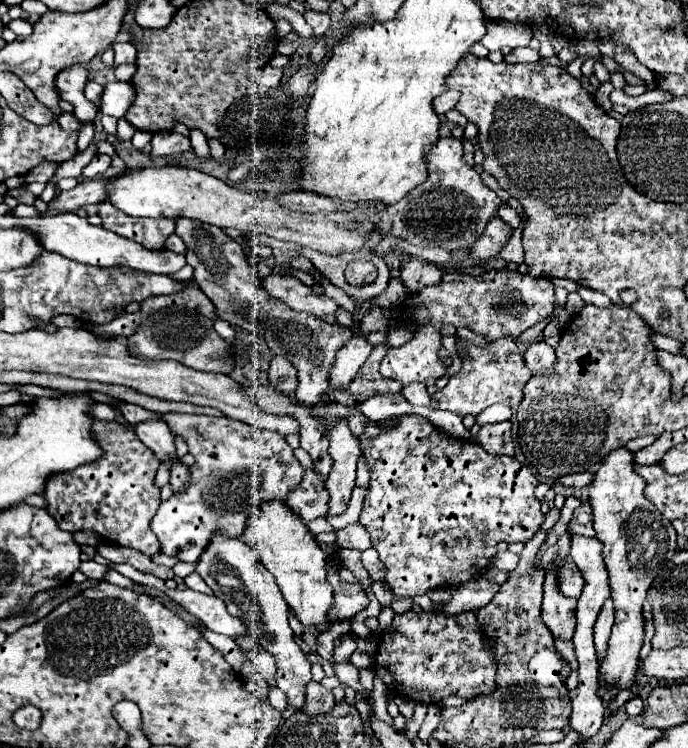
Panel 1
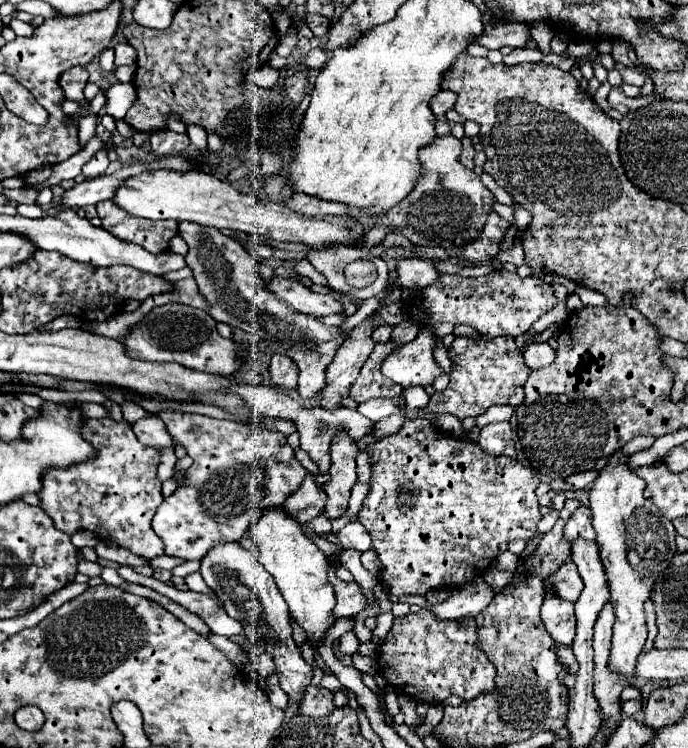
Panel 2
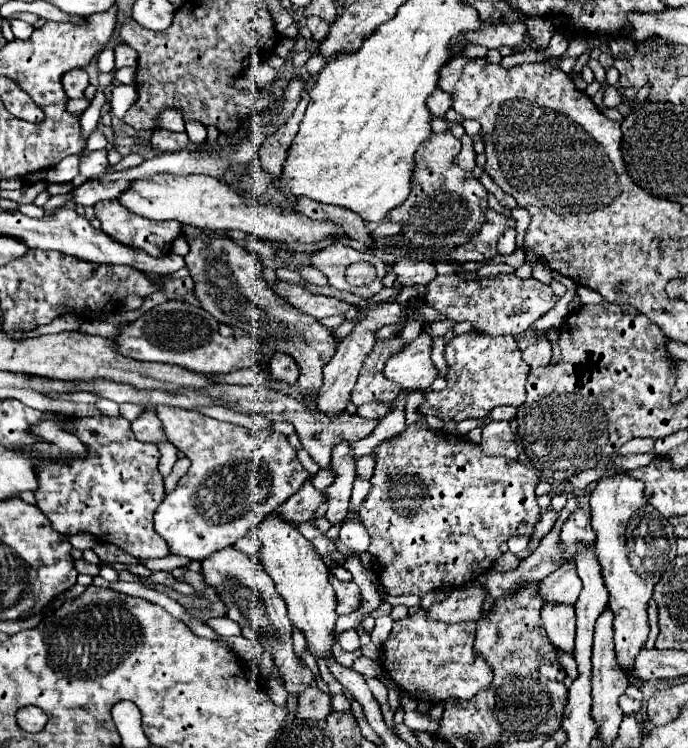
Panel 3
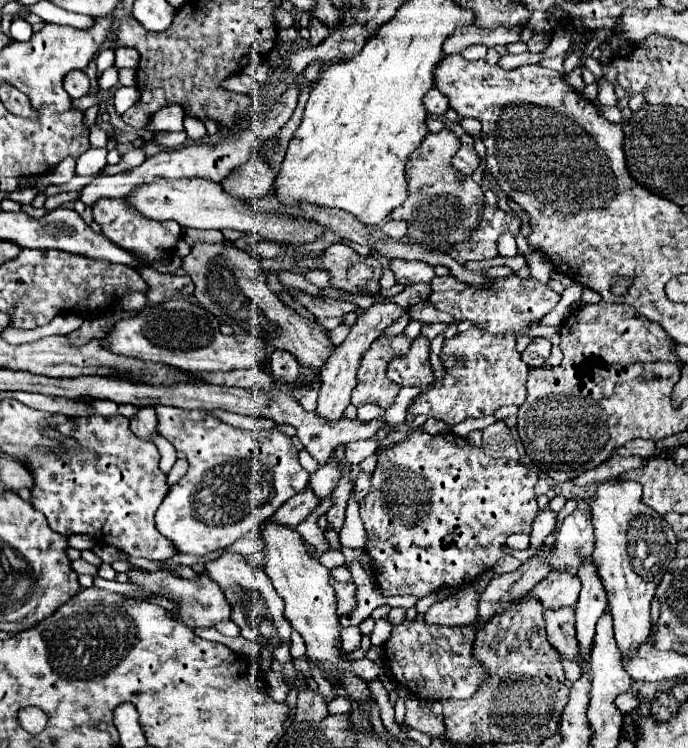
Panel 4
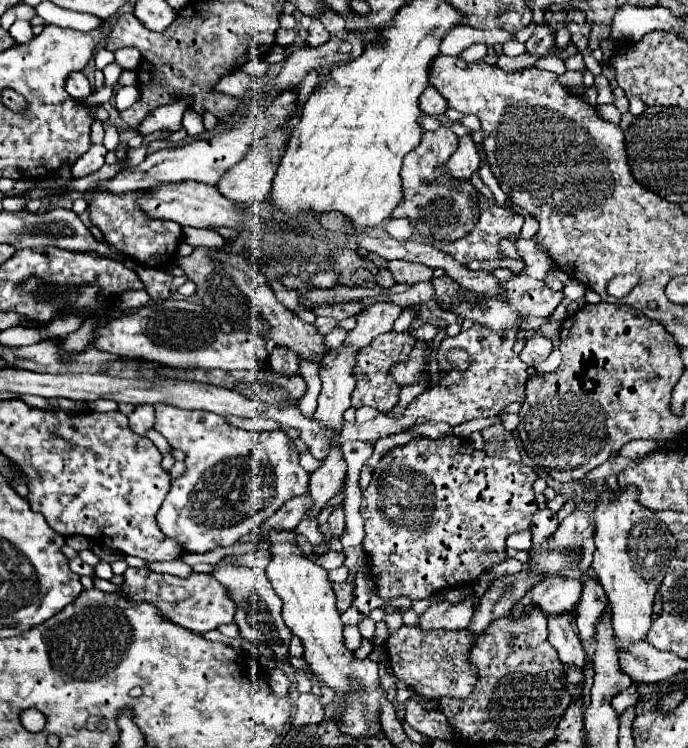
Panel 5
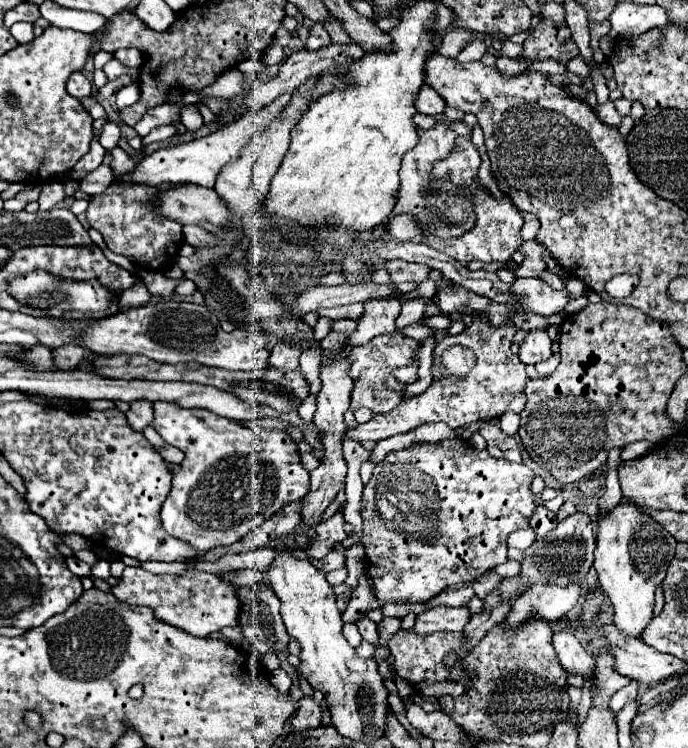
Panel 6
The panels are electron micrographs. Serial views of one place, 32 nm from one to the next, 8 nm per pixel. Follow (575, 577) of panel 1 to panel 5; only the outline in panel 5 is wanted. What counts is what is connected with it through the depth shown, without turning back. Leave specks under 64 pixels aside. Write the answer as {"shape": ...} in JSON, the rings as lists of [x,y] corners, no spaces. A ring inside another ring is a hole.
{"shape":[[[550,576],[544,582],[532,586],[512,608],[512,616],[520,616],[528,604],[536,604],[546,616],[558,616],[560,612],[572,610],[582,592],[580,580],[560,580],[560,576]]]}

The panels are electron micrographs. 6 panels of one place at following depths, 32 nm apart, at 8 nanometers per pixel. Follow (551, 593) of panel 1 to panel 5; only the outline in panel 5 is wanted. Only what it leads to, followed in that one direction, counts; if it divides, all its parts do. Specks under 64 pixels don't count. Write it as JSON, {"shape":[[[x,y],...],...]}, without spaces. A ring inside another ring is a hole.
{"shape":[[[568,612],[560,616],[548,616],[548,630],[550,630],[550,644],[556,648],[558,658],[566,666],[574,666],[586,670],[592,662],[572,628],[572,616]]]}

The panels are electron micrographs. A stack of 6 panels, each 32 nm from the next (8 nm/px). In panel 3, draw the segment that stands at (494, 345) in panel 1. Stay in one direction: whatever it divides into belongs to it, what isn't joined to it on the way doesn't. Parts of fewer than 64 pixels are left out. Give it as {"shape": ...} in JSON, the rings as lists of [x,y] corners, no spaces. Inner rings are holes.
{"shape":[[[472,330],[462,336],[454,336],[444,348],[444,358],[448,360],[450,368],[446,376],[446,388],[438,392],[426,392],[424,402],[416,408],[418,414],[462,422],[464,418],[484,418],[496,406],[524,404],[524,384],[530,368],[524,364],[514,336],[488,336]]]}

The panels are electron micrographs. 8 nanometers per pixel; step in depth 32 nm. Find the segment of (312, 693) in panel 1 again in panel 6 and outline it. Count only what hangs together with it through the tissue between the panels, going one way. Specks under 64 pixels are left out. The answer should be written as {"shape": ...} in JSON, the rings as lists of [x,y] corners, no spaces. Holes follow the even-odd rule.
{"shape":[[[302,696],[298,700],[298,710],[296,716],[292,718],[292,730],[302,732],[310,728],[318,728],[322,720],[322,708],[312,696]]]}

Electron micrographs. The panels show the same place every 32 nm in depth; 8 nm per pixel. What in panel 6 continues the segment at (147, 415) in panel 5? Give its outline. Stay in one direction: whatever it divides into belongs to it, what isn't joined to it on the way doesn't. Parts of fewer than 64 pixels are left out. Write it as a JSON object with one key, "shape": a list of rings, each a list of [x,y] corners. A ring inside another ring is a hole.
{"shape":[[[134,400],[130,404],[130,410],[126,412],[126,418],[128,418],[128,424],[134,428],[134,430],[142,430],[144,426],[148,426],[152,422],[152,404],[148,404],[146,400]]]}

